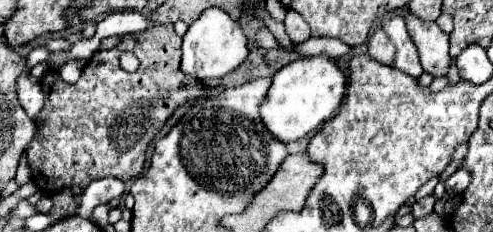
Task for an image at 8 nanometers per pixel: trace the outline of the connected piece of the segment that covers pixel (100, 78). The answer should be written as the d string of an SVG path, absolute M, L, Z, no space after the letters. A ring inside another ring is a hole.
M152 25L148 31L124 35L122 43L116 49L96 51L74 85L64 83L58 75L54 75L54 69L50 69L42 77L44 109L36 119L36 137L28 145L28 165L32 171L32 181L42 193L56 193L62 187L72 185L86 187L90 179L102 177L130 181L142 173L152 133L156 133L166 123L166 119L186 101L202 99L208 95L200 79L192 79L190 75L180 71L180 45L182 37L176 35L174 25ZM122 51L132 51L138 57L140 65L134 73L122 71Z

